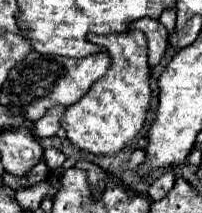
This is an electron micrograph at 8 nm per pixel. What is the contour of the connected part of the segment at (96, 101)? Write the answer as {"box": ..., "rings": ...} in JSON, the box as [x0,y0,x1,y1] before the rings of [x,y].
{"box":[61,31,151,155],"rings":[[[127,31],[113,35],[91,35],[89,39],[111,51],[113,63],[107,75],[103,75],[103,79],[99,79],[91,91],[83,95],[83,99],[67,107],[61,127],[65,129],[67,139],[81,151],[89,151],[93,155],[115,155],[127,147],[127,141],[133,141],[137,137],[147,119],[151,103],[147,37],[141,31]]]}

